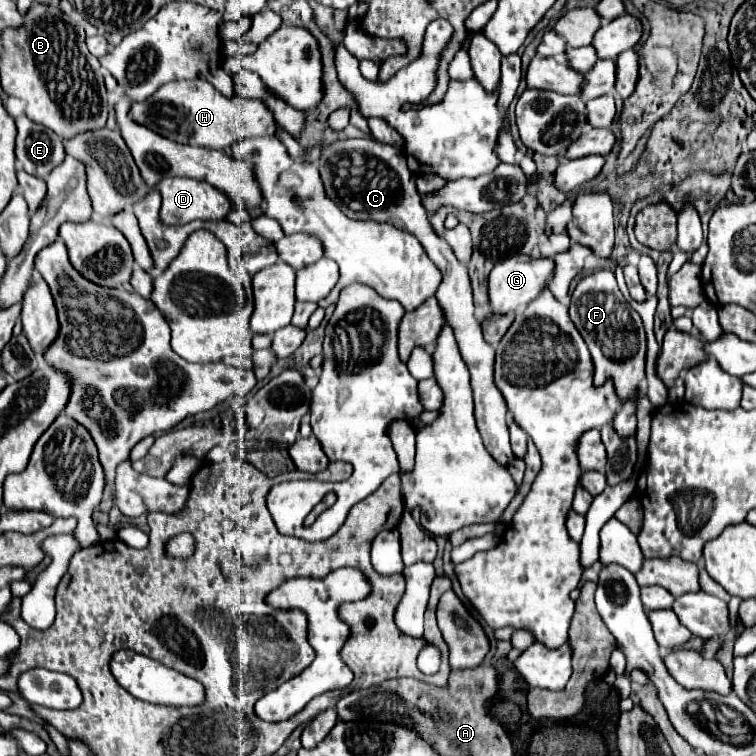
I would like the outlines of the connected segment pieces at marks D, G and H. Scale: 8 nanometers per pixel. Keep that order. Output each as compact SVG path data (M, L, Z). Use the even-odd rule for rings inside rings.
M162 178L158 190L162 194L160 222L166 226L182 226L192 220L224 220L234 208L232 200L222 190L194 178Z
M516 254L504 262L498 262L488 278L488 294L490 294L492 312L504 316L504 314L522 310L542 290L546 290L552 274L554 274L554 260L552 258L532 258L526 254Z
M206 80L168 82L168 84L160 86L160 88L156 90L156 94L152 94L152 98L146 98L144 102L132 102L130 116L132 116L138 124L148 126L148 128L154 130L156 134L164 134L164 138L170 138L170 140L174 140L174 142L178 142L178 144L202 146L202 148L222 150L222 152L228 152L236 142L244 140L244 138L252 138L252 136L274 136L274 134L276 134L276 128L278 128L272 110L268 110L268 106L266 106L262 100L242 98L242 96L226 98L226 96L222 96L212 84L208 84Z

